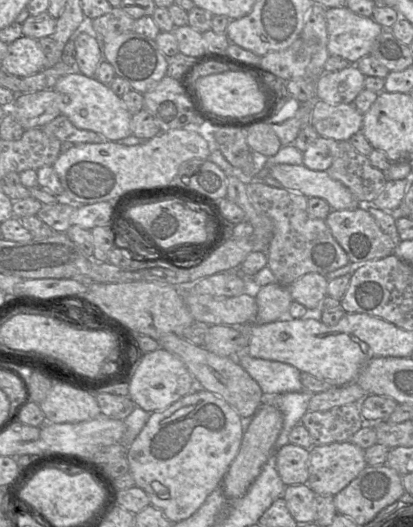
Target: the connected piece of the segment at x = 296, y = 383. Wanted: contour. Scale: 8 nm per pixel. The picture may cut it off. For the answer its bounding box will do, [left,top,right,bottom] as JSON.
[239,355,304,397]

